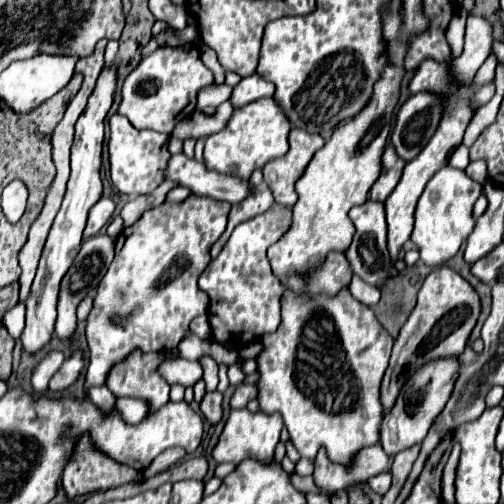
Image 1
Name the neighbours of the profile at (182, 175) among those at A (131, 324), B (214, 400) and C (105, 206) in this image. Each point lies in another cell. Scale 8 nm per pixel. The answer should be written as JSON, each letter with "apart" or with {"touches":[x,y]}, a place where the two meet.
{"A":{"touches":[212,198]},"B":"apart","C":"apart"}

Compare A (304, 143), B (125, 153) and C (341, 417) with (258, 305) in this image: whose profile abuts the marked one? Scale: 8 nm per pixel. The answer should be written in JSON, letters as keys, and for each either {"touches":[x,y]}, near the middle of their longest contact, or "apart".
{"A":{"touches":[283,206]},"B":"apart","C":{"touches":[280,315]}}

